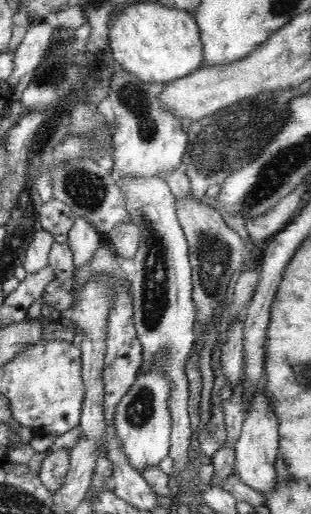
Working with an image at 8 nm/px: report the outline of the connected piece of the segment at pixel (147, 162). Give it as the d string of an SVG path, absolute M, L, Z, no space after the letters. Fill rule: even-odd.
M121 73L121 75L113 75L111 79L111 91L109 91L109 101L113 103L113 111L115 111L115 137L113 137L113 155L111 155L111 163L113 167L109 167L113 177L119 177L119 181L135 181L135 179L151 179L151 177L159 177L163 173L171 173L171 171L183 171L183 161L189 149L189 135L185 135L181 131L181 119L169 115L165 109L161 109L157 95L161 93L163 83L145 83L139 81L137 77L133 77L131 73Z

